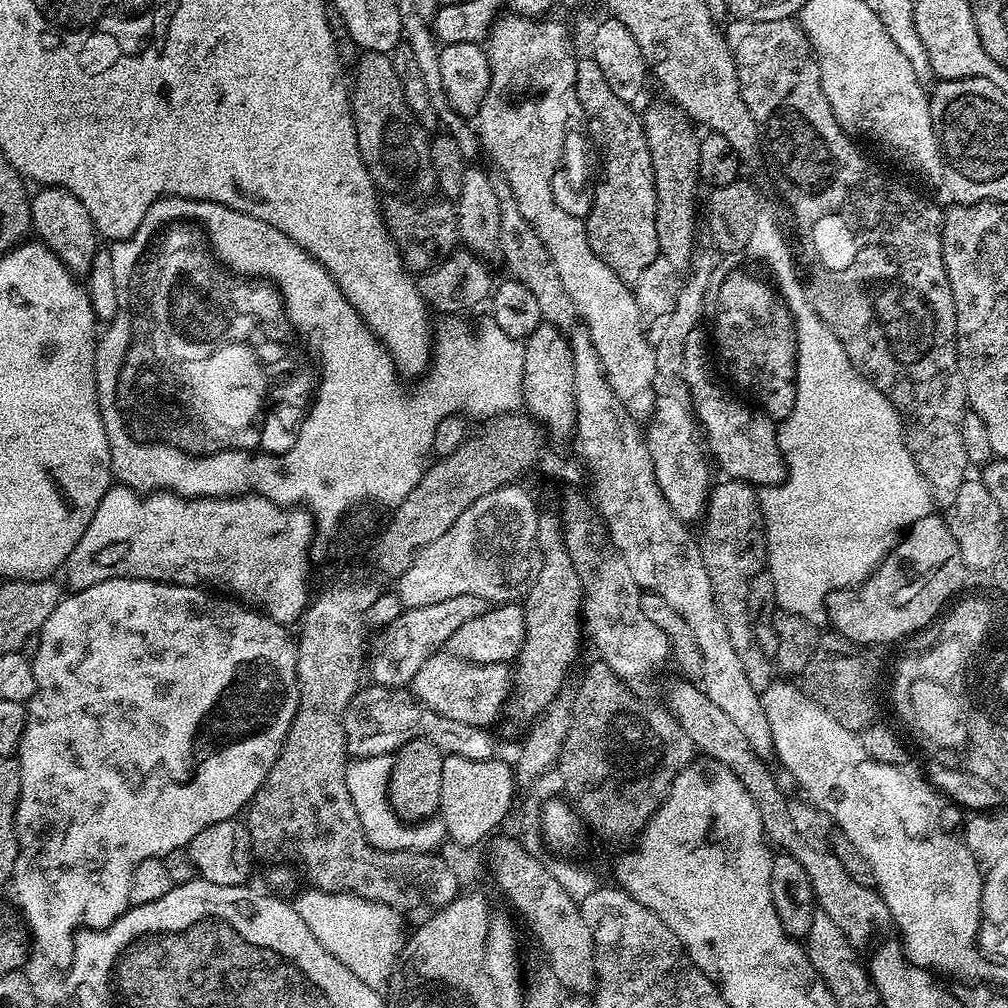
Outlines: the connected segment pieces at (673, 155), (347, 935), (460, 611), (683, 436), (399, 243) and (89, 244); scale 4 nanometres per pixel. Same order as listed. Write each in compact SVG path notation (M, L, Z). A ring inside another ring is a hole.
M671 102L652 104L642 112L642 123L646 142L650 146L650 158L654 166L654 186L656 187L656 213L654 230L658 234L660 255L670 258L670 263L678 270L692 260L696 252L696 184L698 185L697 137L692 137L693 121L685 116L681 108Z
M306 890L292 905L310 934L362 982L371 988L383 989L390 981L406 943L403 913L352 893Z
M472 594L446 598L445 601L431 603L430 606L405 608L402 614L398 614L398 618L394 618L394 622L387 624L379 633L380 645L377 646L376 653L373 656L371 653L370 656L371 683L390 688L408 686L427 658L447 645L455 630L487 609L488 602Z
M660 396L656 402L656 408L646 424L646 443L654 466L654 478L662 490L670 510L674 510L676 517L682 521L693 522L692 520L696 519L699 521L705 511L705 503L710 491L710 481L708 482L710 460L706 455L706 448L702 443L702 432L691 407L678 398Z
M388 194L383 197L382 211L384 225L388 228L392 241L400 251L400 256L404 259L409 272L413 274L431 272L435 264L442 263L446 257L457 251L460 235L455 203L444 198L413 202L408 198Z
M44 186L40 192L31 197L32 202L32 232L37 236L39 243L47 245L77 278L87 277L92 270L94 254L98 251L98 233L94 222L90 218L90 210L70 194L70 190L55 186Z

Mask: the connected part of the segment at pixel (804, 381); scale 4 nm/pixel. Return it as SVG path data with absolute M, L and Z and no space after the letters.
M768 210L761 211L758 222L754 222L754 231L750 234L750 242L747 251L761 252L766 263L772 267L776 275L775 287L789 312L792 313L792 323L796 326L796 401L794 410L778 428L780 437L780 452L784 455L784 464L788 467L788 477L780 484L769 488L760 488L758 492L761 518L764 520L764 532L767 536L767 565L766 570L774 578L774 590L776 591L776 603L781 609L790 614L798 614L798 618L806 618L806 622L817 626L823 625L828 618L827 602L831 592L839 588L855 588L884 561L885 554L896 545L902 533L911 528L914 522L918 522L933 511L932 495L918 470L914 466L914 458L910 458L908 447L904 444L904 425L896 412L896 407L882 395L877 388L856 371L856 367L850 362L846 350L842 350L842 342L838 342L838 334L830 330L828 323L814 310L806 284L803 279L796 277L796 264L792 261L792 252L788 249L788 242L780 233L780 226Z

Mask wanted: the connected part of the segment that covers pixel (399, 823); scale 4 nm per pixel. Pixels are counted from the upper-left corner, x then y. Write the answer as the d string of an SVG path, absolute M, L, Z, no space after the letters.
M391 755L378 757L362 757L353 759L348 766L346 786L350 786L350 798L354 802L354 810L358 810L358 818L362 822L362 830L370 843L377 846L391 846L396 850L415 850L430 852L439 849L448 835L446 826L438 818L429 818L416 823L400 819L400 815L392 809L388 800L388 779L392 773Z

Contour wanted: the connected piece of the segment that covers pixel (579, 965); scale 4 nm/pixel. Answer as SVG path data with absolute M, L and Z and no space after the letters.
M493 835L487 845L488 856L492 859L492 876L501 894L516 907L517 914L528 923L533 938L540 943L552 971L551 979L561 989L569 988L567 991L572 994L595 992L596 947L590 926L586 926L586 918L580 913L579 903L562 890L551 867L543 868L517 837L515 840L512 836L500 835Z

